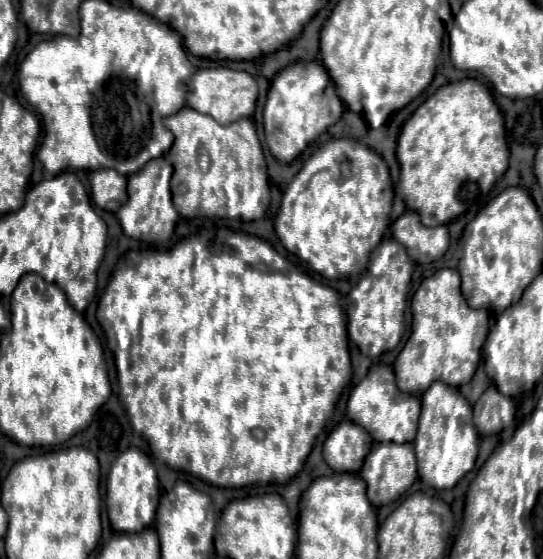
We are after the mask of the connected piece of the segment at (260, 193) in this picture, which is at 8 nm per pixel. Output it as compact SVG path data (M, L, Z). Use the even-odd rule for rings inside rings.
M186 106L182 108L178 114L168 116L168 118L164 120L164 126L174 134L174 144L172 144L170 152L168 152L168 160L170 160L172 166L176 168L176 170L174 170L174 176L172 176L172 180L170 180L170 188L172 188L174 206L176 206L176 210L178 210L180 216L184 216L184 218L194 218L194 216L208 216L208 218L238 218L238 220L258 220L258 218L264 216L264 212L268 210L268 204L270 204L268 172L266 172L266 160L264 160L262 144L260 144L260 140L258 140L258 136L256 136L256 128L254 128L254 124L252 124L250 118L242 118L240 122L232 122L232 124L228 124L228 126L222 126L222 124L218 124L214 118L210 118L210 116L206 116L206 114L200 114L200 112L196 112L196 110L192 110L192 108ZM200 148L208 150L208 154L212 156L212 166L210 166L210 158L206 156L206 152L200 152ZM198 152L200 152L200 166L198 166Z

